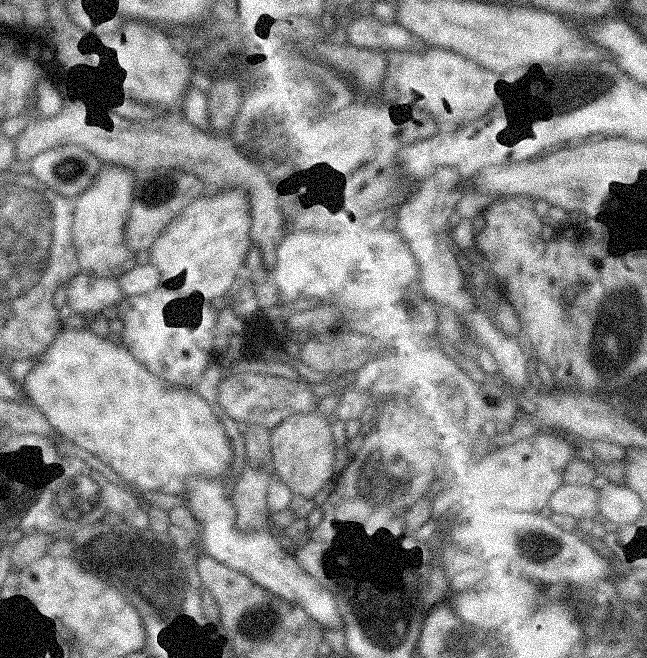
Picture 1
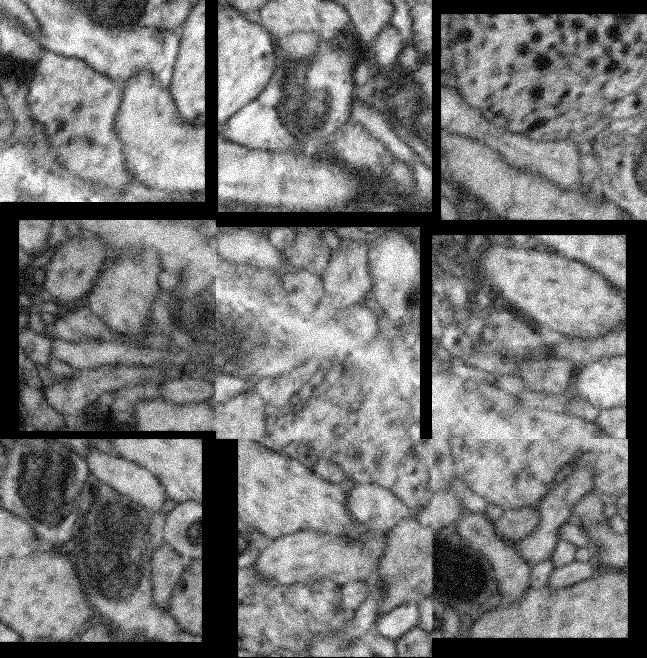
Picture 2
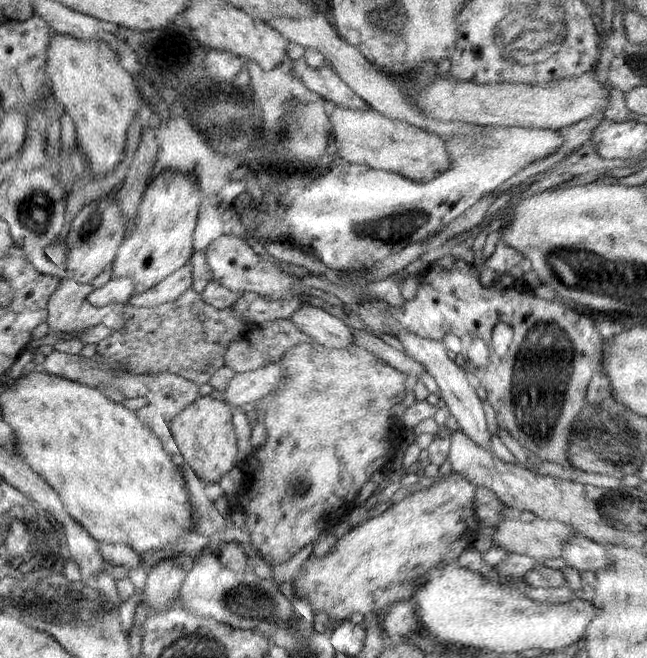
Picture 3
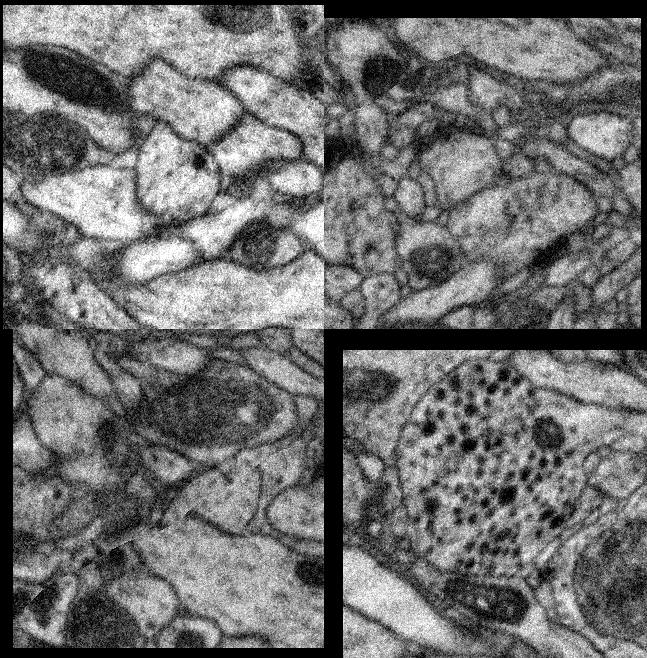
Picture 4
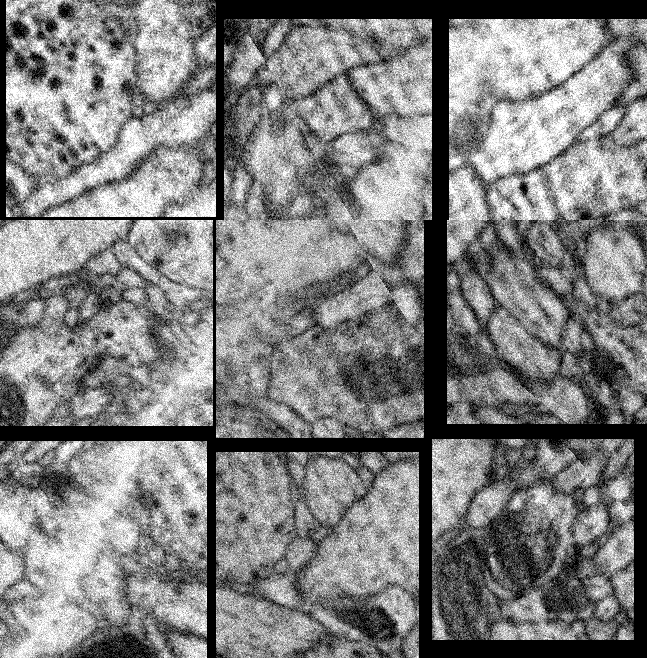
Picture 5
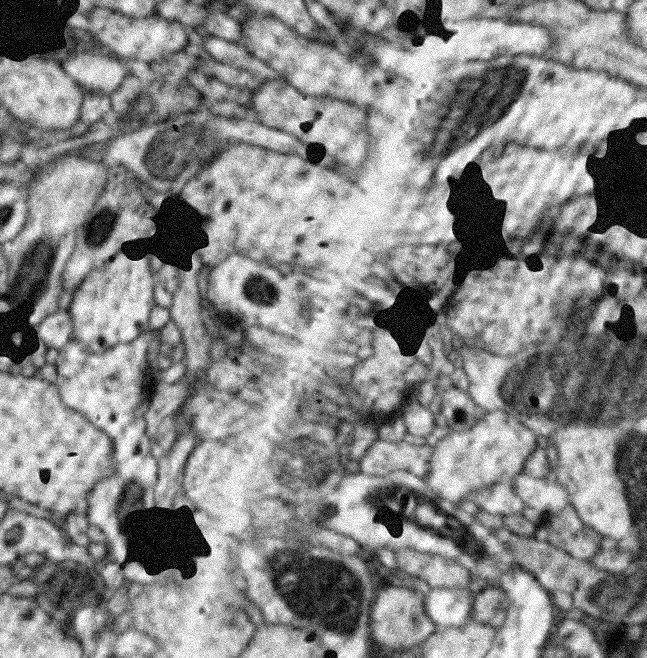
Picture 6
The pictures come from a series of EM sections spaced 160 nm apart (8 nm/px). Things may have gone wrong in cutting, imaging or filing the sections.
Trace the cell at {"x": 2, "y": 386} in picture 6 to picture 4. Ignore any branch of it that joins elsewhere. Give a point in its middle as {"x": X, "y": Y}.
{"x": 250, "y": 585}

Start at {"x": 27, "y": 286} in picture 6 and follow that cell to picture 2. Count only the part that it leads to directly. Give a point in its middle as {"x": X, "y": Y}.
{"x": 129, "y": 285}

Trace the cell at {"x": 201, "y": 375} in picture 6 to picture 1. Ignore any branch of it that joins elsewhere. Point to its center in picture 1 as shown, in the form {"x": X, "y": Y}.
{"x": 170, "y": 144}

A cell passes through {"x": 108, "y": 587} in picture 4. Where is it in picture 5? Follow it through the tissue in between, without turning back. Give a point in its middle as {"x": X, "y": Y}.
{"x": 488, "y": 502}

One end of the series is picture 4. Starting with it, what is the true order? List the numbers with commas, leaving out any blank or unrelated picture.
4, 2, 5, 3, 1, 6

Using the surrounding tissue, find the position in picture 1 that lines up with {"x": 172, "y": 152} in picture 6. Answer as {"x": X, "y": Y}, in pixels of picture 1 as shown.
{"x": 274, "y": 125}

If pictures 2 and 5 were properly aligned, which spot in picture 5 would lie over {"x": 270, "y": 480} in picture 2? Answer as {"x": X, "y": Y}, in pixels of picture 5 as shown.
{"x": 340, "y": 559}

